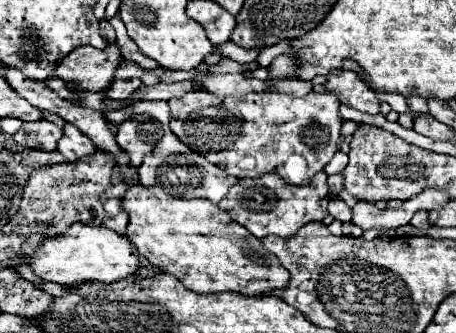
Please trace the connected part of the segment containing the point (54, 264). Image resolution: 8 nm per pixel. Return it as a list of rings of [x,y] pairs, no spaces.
[[[73,223],[65,229],[65,233],[43,239],[29,257],[29,267],[39,279],[61,285],[73,285],[81,281],[111,283],[133,275],[139,267],[139,255],[137,249],[125,237],[115,231],[109,231],[107,227],[89,227],[83,223]]]

